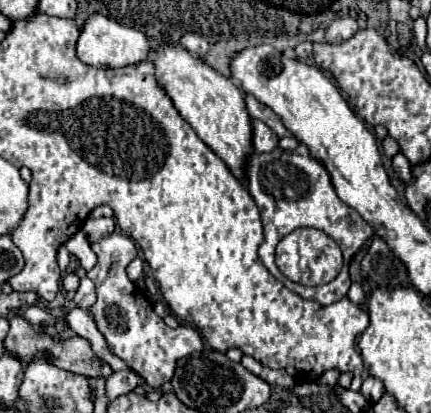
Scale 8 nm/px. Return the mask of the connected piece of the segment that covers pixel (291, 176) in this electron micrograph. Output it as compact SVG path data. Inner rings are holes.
M302 147L296 151L284 151L284 149L274 149L270 153L252 153L246 163L244 163L244 177L246 177L246 189L254 197L260 217L262 217L262 227L264 227L264 243L258 249L258 255L266 269L282 281L290 291L298 293L304 299L314 299L320 305L330 305L334 301L340 301L348 287L350 287L350 277L348 277L348 263L354 257L354 253L372 237L372 227L362 221L362 217L350 209L346 203L342 203L330 183L330 177L322 163L310 157L308 149ZM268 161L270 161L270 173L268 173ZM298 227L314 227L330 235L342 249L344 255L344 267L338 273L336 279L332 279L328 285L316 285L316 287L304 287L296 285L284 275L278 275L278 267L274 265L274 249L278 241L292 233Z

